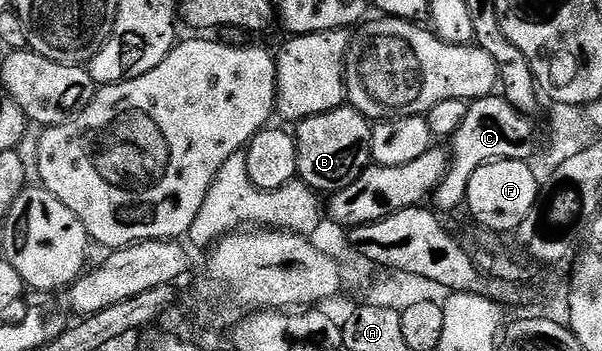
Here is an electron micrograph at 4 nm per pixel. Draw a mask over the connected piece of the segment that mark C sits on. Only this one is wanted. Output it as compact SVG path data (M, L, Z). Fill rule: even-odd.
M493 93L475 100L468 108L466 121L458 125L458 133L454 133L450 140L448 172L435 189L435 210L440 213L456 211L459 207L461 210L468 198L470 177L474 177L482 165L498 161L531 160L531 155L536 151L536 127L532 122L529 116L514 109L514 105L510 105L499 94Z

